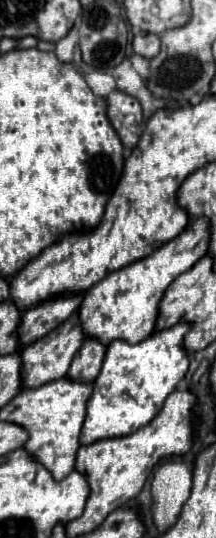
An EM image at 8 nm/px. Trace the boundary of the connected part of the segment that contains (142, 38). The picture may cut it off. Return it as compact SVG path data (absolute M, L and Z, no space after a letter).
M139 32L133 38L133 52L143 56L143 58L153 58L153 56L157 56L159 50L161 50L161 40L159 40L157 34Z

